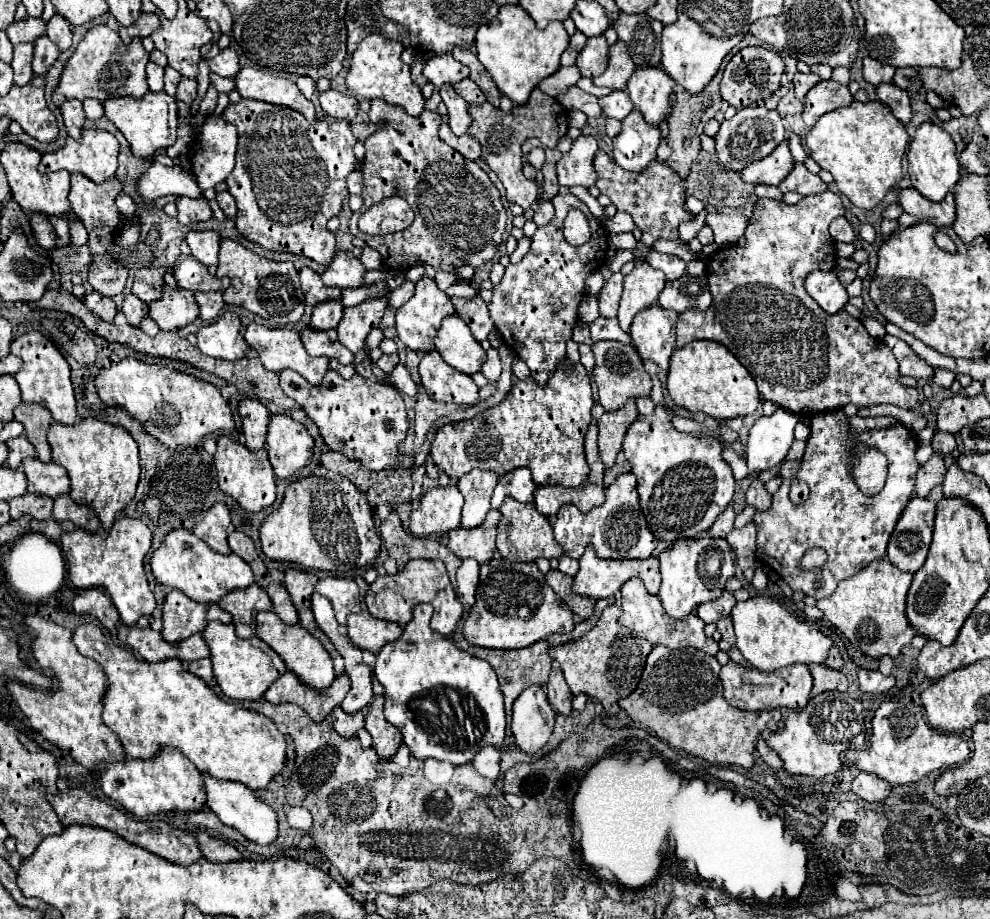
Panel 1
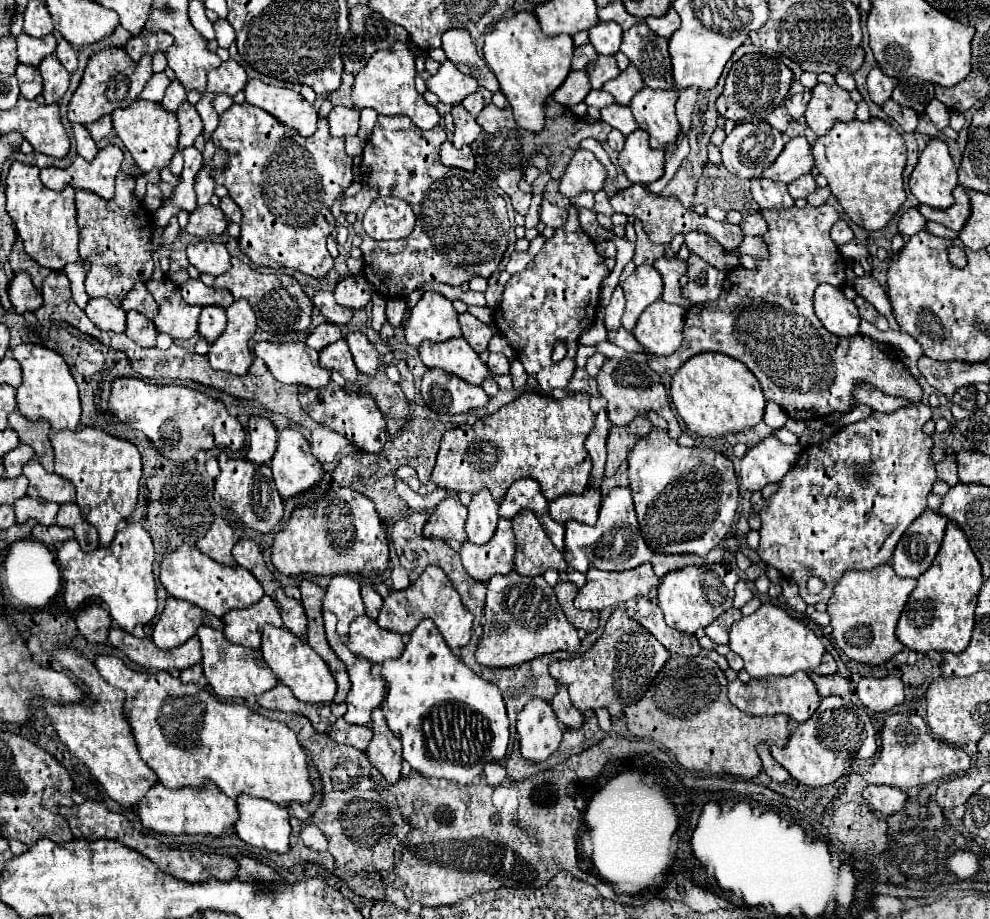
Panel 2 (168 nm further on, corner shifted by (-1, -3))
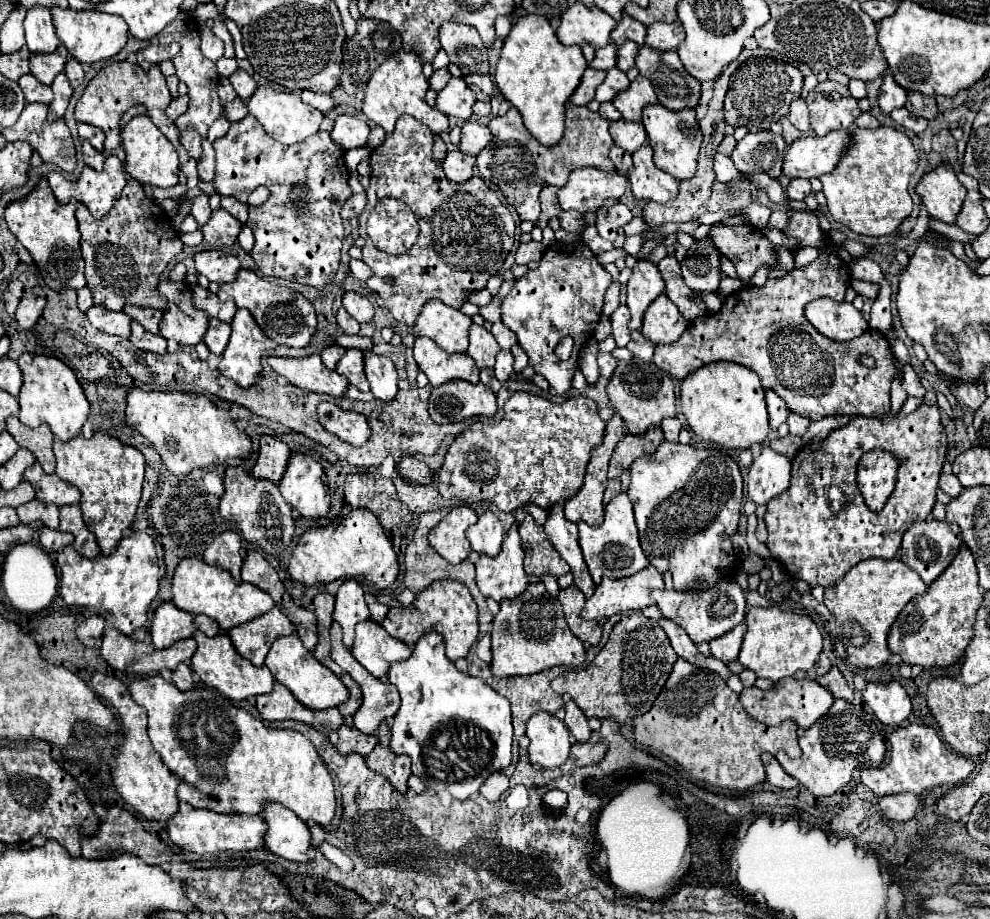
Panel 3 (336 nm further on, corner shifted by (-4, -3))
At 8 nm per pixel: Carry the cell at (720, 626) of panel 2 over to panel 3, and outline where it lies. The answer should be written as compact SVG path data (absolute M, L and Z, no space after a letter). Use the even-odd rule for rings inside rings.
M744 623L736 625L728 635L722 635L720 639L714 639L710 643L710 655L724 661L724 663L736 661L738 655L740 655L742 639L744 639Z

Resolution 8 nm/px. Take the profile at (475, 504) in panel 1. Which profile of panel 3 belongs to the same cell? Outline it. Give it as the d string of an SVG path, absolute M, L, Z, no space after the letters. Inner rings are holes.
M486 511L484 515L478 517L478 523L466 531L466 537L472 545L472 551L480 555L496 557L502 549L504 529L502 529L500 519L492 511Z

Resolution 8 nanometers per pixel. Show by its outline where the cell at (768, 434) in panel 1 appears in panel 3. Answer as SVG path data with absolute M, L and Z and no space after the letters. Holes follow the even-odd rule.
M766 447L750 467L748 495L756 505L766 505L790 487L790 479L790 459Z

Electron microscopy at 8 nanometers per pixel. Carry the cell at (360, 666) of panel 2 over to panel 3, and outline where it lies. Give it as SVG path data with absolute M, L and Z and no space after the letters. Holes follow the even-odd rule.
M338 623L332 625L330 637L332 637L332 659L334 659L340 667L344 667L344 671L350 673L350 677L362 687L364 701L362 701L362 707L360 707L358 715L354 715L354 727L360 729L364 735L372 735L382 721L386 721L386 719L390 719L390 717L396 715L396 711L398 711L398 707L400 707L400 695L398 695L398 691L396 691L396 687L394 687L392 683L384 683L384 681L372 677L372 675L352 657L352 653L350 653L350 651L344 647L344 643L342 643L342 629L340 629Z

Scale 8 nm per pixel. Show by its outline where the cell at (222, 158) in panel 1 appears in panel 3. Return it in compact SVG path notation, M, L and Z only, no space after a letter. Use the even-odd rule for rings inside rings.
M206 195L196 197L194 203L192 203L192 209L190 209L190 215L196 219L198 227L202 227L210 219L210 213L212 213L212 209L208 205L208 197Z

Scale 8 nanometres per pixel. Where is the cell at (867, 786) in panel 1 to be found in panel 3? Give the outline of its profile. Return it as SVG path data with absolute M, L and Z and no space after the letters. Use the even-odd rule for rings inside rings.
M886 795L880 799L880 809L890 821L910 821L920 805L918 795Z

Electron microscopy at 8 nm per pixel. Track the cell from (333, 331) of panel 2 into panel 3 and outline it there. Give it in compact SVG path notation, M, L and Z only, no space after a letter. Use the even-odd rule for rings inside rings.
M328 345L324 351L322 351L322 361L324 361L324 365L330 369L330 371L334 371L334 367L336 367L336 363L340 361L340 357L346 353L346 349L342 349L342 347L338 347L338 345Z

